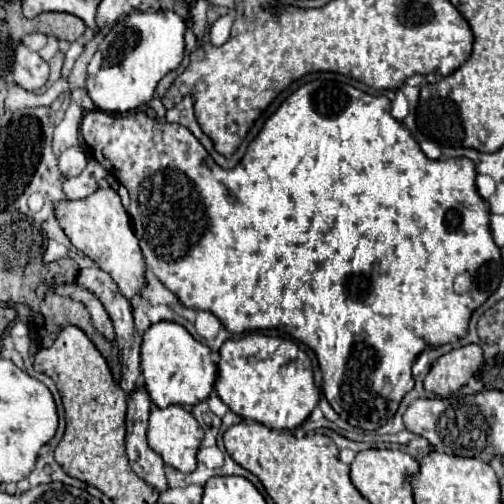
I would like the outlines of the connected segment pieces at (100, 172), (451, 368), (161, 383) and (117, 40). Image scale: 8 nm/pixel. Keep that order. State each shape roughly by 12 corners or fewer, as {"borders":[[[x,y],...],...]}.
{"borders":[[[97,160],[77,178],[63,178],[67,198],[85,198],[97,190],[107,170]],[[467,344],[443,354],[425,378],[437,396],[457,392],[481,368]],[[177,322],[143,334],[153,404],[197,404],[217,378],[211,350]],[[133,12],[99,44],[87,92],[103,112],[145,106],[179,66],[185,22]]]}

